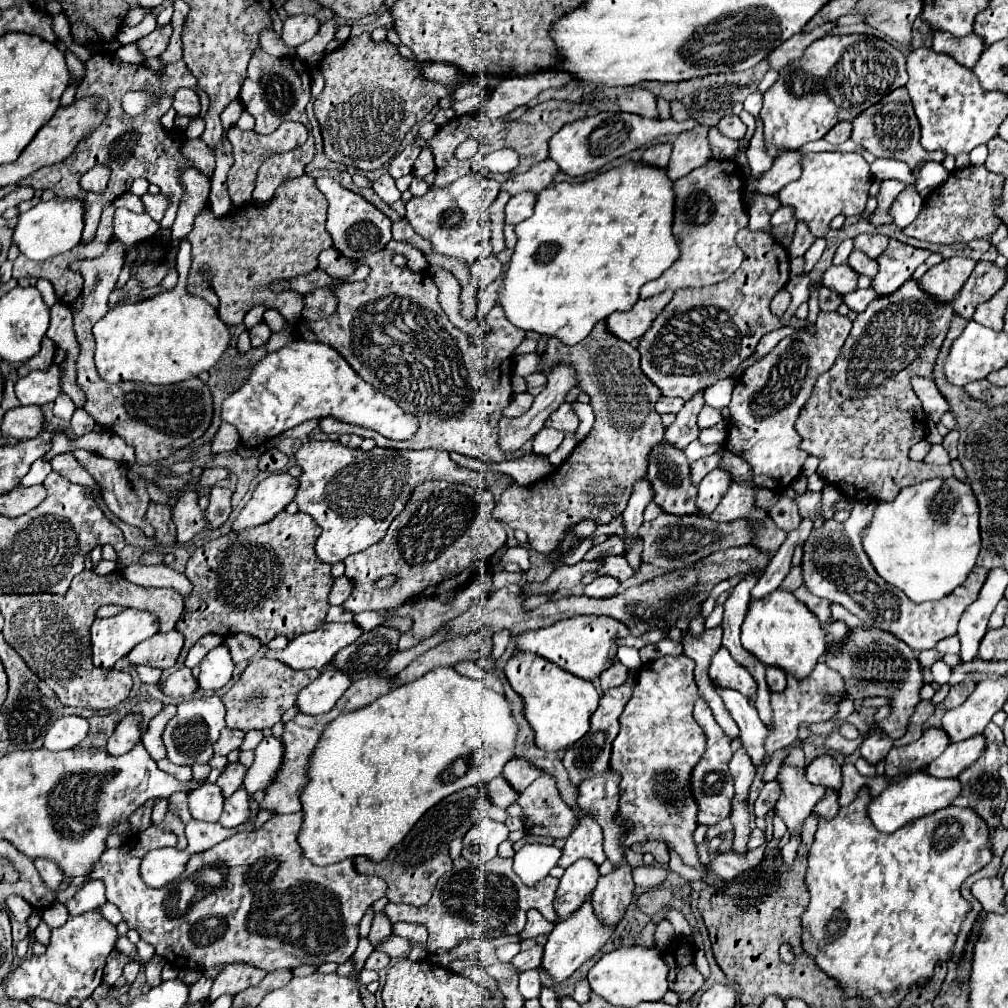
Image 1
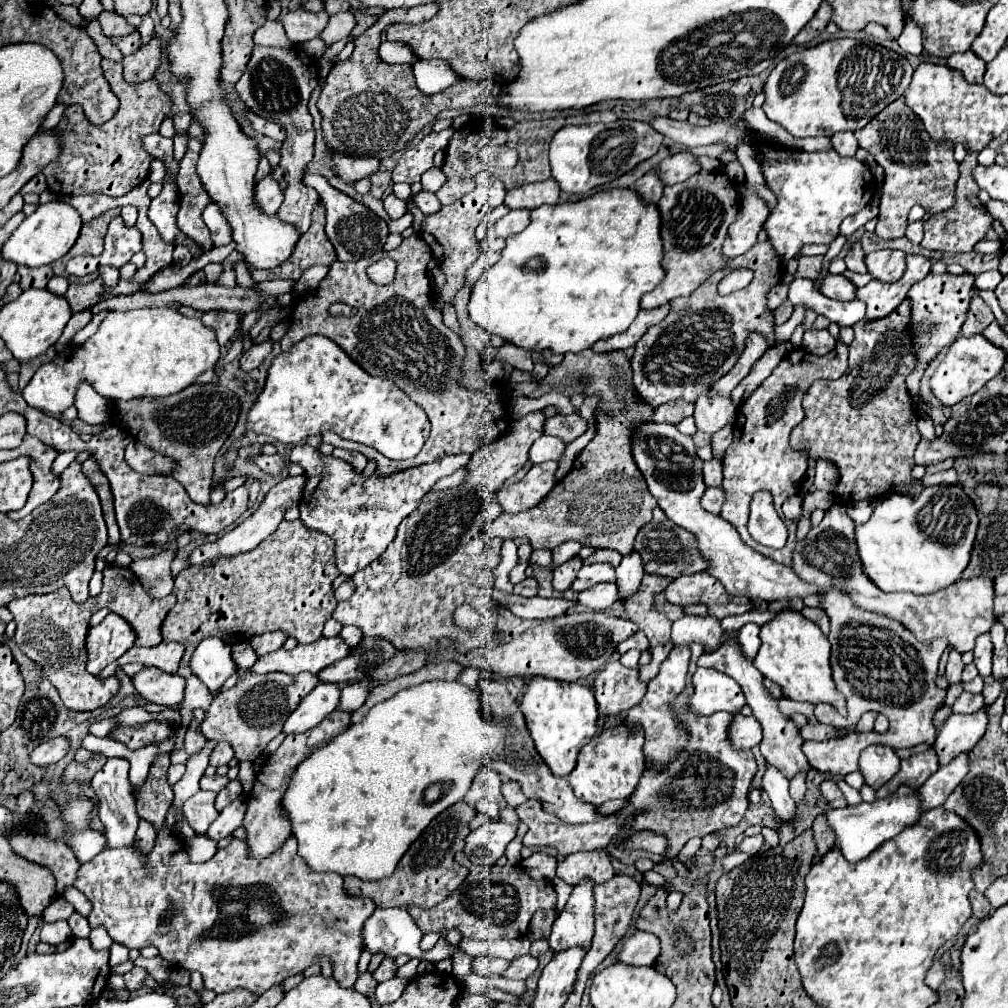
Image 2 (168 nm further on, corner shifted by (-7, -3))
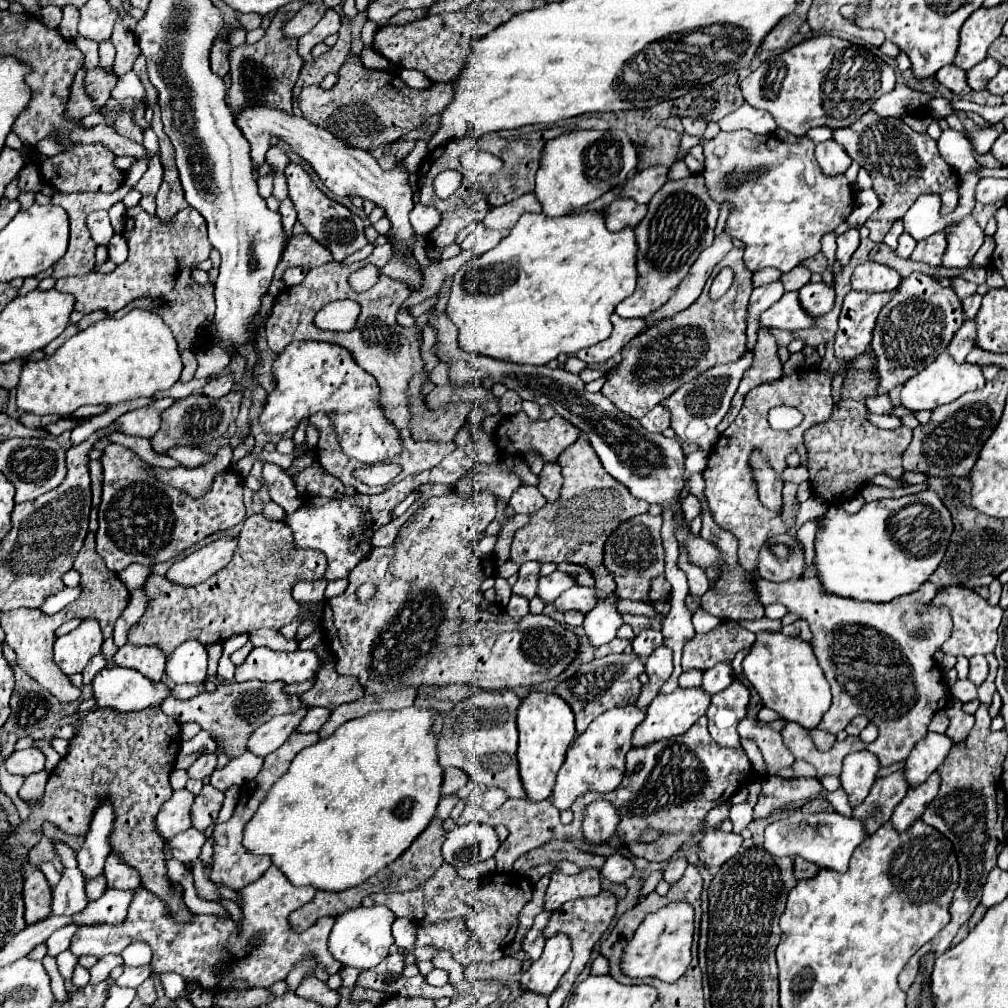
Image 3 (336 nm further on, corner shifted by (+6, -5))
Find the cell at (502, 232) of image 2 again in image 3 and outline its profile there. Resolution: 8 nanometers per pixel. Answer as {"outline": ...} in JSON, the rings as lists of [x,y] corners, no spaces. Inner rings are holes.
{"outline":[[[483,228],[483,232],[475,234],[471,232],[465,242],[461,244],[463,250],[473,250],[475,254],[485,254],[487,250],[495,248],[499,242],[503,240],[503,232],[501,230],[493,230],[493,228]]]}

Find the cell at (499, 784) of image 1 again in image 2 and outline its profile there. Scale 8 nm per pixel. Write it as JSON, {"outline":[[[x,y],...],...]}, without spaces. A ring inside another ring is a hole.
{"outline":[[[482,766],[480,772],[474,776],[472,786],[470,786],[470,790],[466,792],[466,796],[462,800],[470,806],[474,806],[482,798],[496,800],[496,798],[500,798],[500,786],[502,786],[500,776],[494,774],[492,770],[488,770],[486,766]]]}

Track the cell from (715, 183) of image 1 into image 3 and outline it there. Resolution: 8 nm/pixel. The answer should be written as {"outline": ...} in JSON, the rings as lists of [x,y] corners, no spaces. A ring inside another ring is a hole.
{"outline":[[[693,174],[683,180],[669,180],[649,202],[645,218],[635,226],[637,234],[637,288],[635,294],[617,304],[621,318],[645,318],[659,310],[677,290],[697,256],[713,244],[719,204],[705,190],[705,178]]]}

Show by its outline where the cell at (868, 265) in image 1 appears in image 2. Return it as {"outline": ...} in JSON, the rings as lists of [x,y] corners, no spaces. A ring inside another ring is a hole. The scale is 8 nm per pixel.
{"outline":[[[856,240],[856,242],[850,246],[850,250],[848,250],[848,254],[846,254],[846,266],[848,266],[848,270],[852,270],[852,272],[860,272],[860,274],[866,272],[864,250],[862,250],[860,240]]]}

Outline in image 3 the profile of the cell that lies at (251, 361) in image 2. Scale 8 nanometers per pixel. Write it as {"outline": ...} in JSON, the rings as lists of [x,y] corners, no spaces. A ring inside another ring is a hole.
{"outline":[[[227,372],[227,374],[215,376],[215,378],[201,390],[201,394],[207,394],[207,396],[211,396],[211,398],[221,398],[221,396],[225,396],[227,392],[231,392],[233,386],[235,386],[235,378],[233,378],[231,372]]]}

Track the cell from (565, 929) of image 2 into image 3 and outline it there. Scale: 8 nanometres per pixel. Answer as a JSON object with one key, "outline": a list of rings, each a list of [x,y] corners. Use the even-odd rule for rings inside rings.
{"outline":[[[553,934],[545,940],[545,948],[539,960],[535,960],[525,974],[521,974],[521,984],[525,990],[551,994],[565,970],[569,968],[569,962],[573,960],[573,948],[571,938],[567,934]]]}

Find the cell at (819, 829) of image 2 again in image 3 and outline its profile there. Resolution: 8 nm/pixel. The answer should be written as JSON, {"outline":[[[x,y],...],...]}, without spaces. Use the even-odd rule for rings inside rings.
{"outline":[[[797,856],[793,862],[795,862],[795,878],[799,878],[799,880],[811,878],[811,876],[815,876],[815,874],[819,872],[819,866],[817,866],[817,864],[807,862],[807,860],[799,858],[799,856]]]}

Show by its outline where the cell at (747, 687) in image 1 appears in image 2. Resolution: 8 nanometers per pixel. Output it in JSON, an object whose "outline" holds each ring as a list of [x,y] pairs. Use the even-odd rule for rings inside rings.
{"outline":[[[698,668],[692,676],[694,694],[688,698],[688,710],[698,716],[710,716],[718,710],[740,712],[746,704],[738,684],[716,670]]]}

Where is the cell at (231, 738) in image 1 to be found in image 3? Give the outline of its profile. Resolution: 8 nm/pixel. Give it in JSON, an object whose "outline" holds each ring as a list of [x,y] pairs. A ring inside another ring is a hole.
{"outline":[[[203,754],[187,768],[187,774],[189,774],[189,778],[203,780],[215,770],[215,764],[217,764],[217,754]]]}

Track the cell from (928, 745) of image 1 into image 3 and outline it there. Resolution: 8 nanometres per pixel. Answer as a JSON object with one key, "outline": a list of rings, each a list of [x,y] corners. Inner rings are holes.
{"outline":[[[897,770],[885,778],[877,778],[869,796],[853,808],[853,816],[865,818],[865,822],[869,822],[869,834],[873,834],[891,818],[895,806],[903,800],[907,790],[909,784],[905,778],[905,770]]]}

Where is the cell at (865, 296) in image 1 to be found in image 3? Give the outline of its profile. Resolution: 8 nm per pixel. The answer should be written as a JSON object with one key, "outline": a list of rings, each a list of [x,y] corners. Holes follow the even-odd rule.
{"outline":[[[785,292],[777,304],[773,304],[765,314],[761,314],[761,326],[801,330],[817,326],[817,318],[801,308],[797,292]]]}

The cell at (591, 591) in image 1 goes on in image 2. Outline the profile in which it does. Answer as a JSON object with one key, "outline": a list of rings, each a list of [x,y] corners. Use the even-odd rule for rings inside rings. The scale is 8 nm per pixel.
{"outline":[[[596,584],[578,594],[578,602],[590,610],[608,610],[618,600],[616,584]]]}

